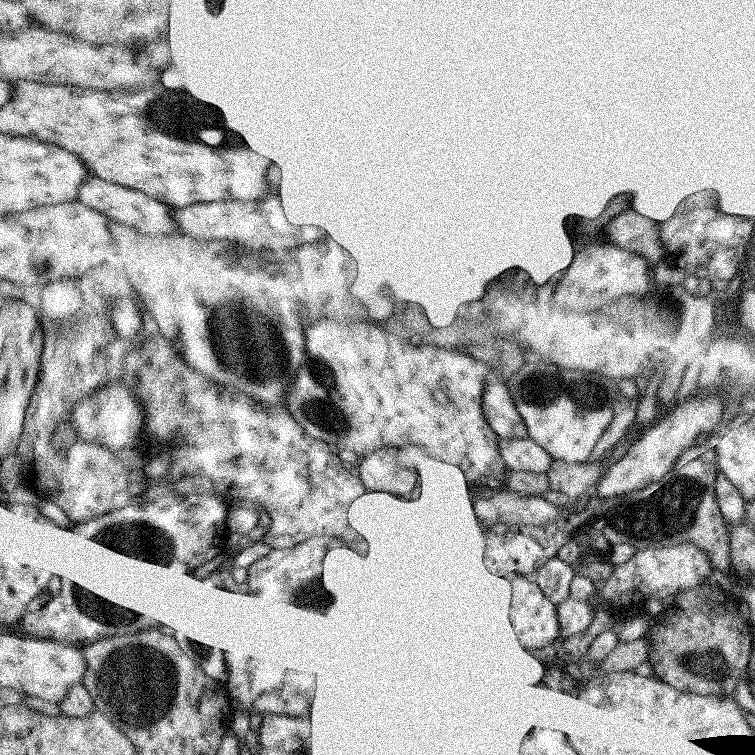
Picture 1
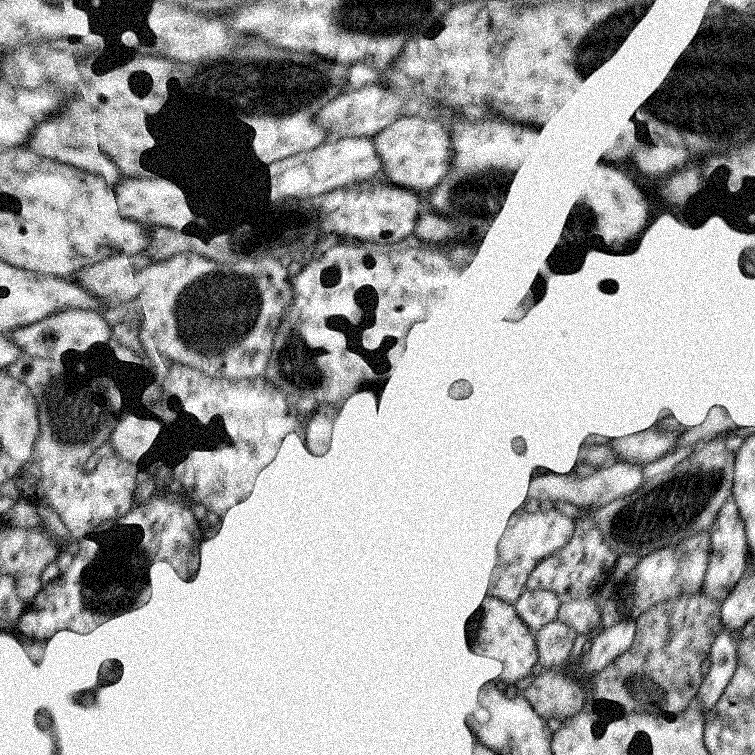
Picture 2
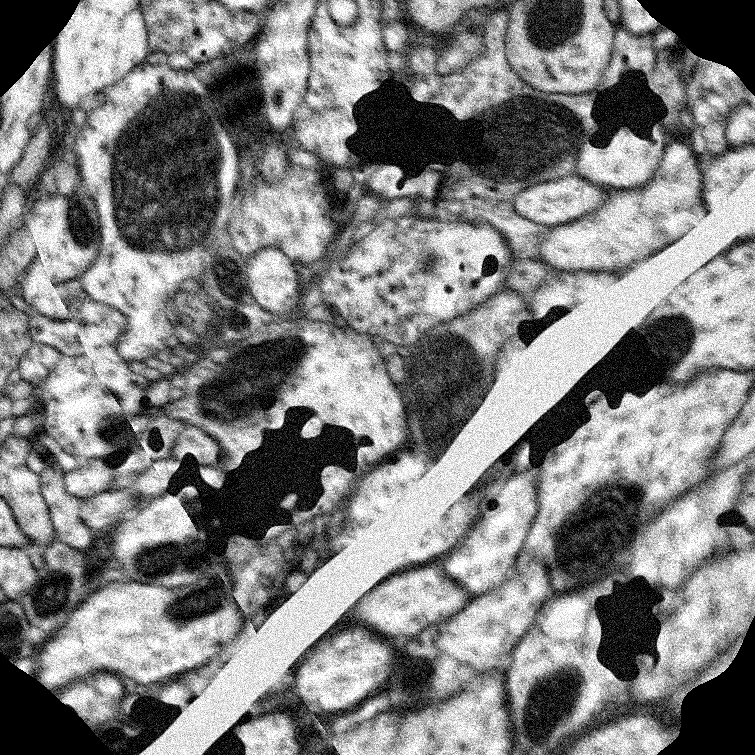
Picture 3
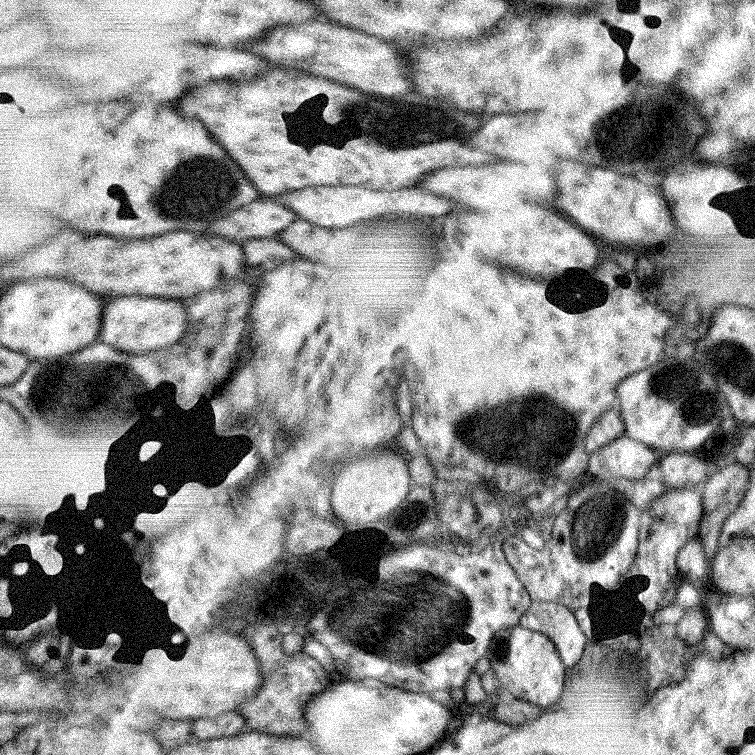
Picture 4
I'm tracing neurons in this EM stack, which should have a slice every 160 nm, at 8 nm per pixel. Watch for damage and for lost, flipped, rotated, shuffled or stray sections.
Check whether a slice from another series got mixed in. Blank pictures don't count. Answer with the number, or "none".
none

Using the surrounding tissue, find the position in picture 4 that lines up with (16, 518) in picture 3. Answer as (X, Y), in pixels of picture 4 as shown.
(718, 531)

